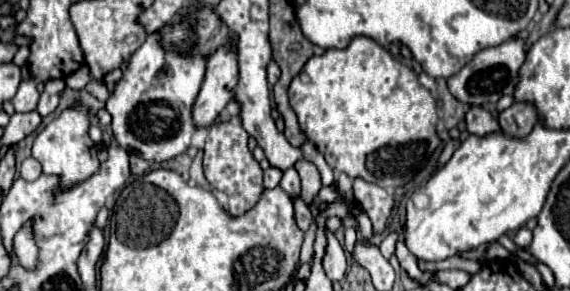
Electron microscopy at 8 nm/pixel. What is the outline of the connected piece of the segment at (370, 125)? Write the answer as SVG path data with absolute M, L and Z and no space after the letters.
M355 37L345 49L329 49L321 57L311 57L303 71L291 81L289 103L297 113L307 139L333 169L347 173L351 179L361 177L385 189L405 185L439 145L435 131L439 119L435 99L425 87L421 87L413 69L395 61L369 37Z

